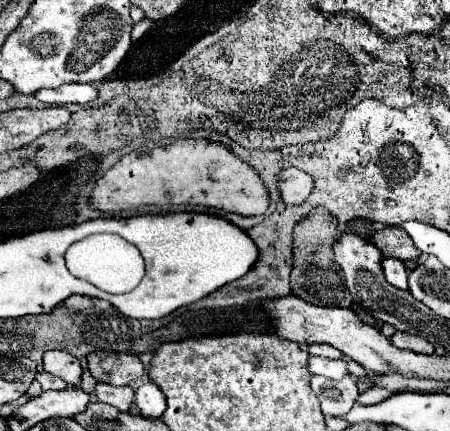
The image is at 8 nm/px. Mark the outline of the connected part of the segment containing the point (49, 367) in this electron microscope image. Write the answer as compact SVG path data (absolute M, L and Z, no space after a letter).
M46 351L44 353L44 371L54 377L64 379L68 385L78 385L82 379L80 361L66 351Z

